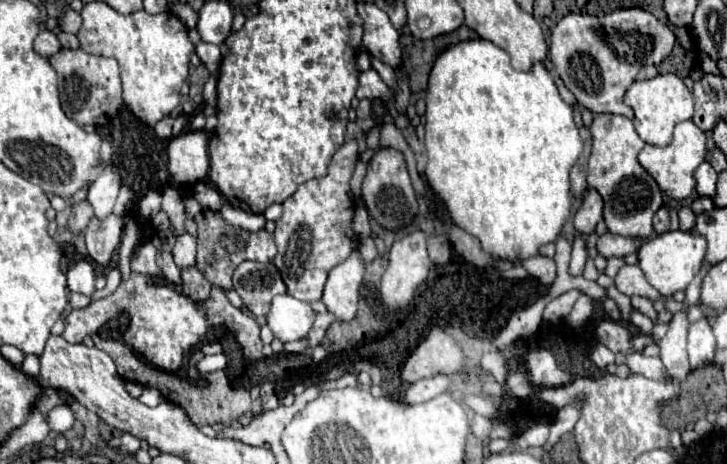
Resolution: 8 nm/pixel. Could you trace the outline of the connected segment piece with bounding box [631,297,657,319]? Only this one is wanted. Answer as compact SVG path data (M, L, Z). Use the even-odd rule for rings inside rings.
M631 297L631 305L635 305L635 309L641 311L641 313L645 313L647 317L655 319L657 311L653 309L653 303L649 299L645 299L645 297Z

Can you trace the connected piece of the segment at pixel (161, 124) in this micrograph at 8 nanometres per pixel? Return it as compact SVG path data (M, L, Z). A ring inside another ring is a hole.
M170 116L163 118L155 125L155 133L161 138L170 138L172 136L173 122L174 119Z

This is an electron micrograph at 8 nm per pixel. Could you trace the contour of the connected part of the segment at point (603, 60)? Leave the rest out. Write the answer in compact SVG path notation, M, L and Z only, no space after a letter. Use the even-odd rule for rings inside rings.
M645 9L613 11L603 21L593 15L569 13L551 31L549 55L553 53L553 69L581 107L593 113L617 113L633 119L631 107L623 103L627 87L643 65L659 65L669 57L675 42L673 31Z

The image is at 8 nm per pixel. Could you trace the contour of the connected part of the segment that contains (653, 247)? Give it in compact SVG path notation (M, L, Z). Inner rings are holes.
M667 231L663 235L653 235L639 249L639 267L643 269L647 281L661 293L675 293L687 289L693 277L699 273L707 253L707 241L701 235L685 233L685 231Z

